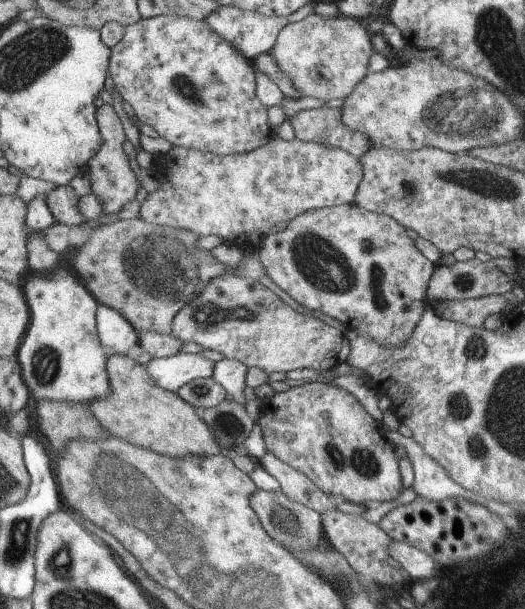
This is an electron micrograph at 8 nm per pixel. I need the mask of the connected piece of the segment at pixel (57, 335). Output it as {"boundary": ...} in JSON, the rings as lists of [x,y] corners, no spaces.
{"boundary":[[[62,271],[28,275],[28,279],[23,283],[23,290],[32,319],[16,357],[21,363],[26,385],[36,401],[74,402],[88,407],[88,404],[110,396],[113,392],[107,367],[110,355],[101,342],[97,326],[99,301],[74,277]]]}

